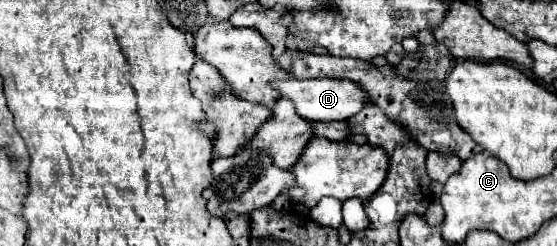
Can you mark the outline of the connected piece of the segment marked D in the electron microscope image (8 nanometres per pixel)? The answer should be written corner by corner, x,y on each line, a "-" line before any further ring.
286,79
278,81
276,89
282,97
294,103
296,113
306,121
344,121
356,115
368,101
368,93
348,79

